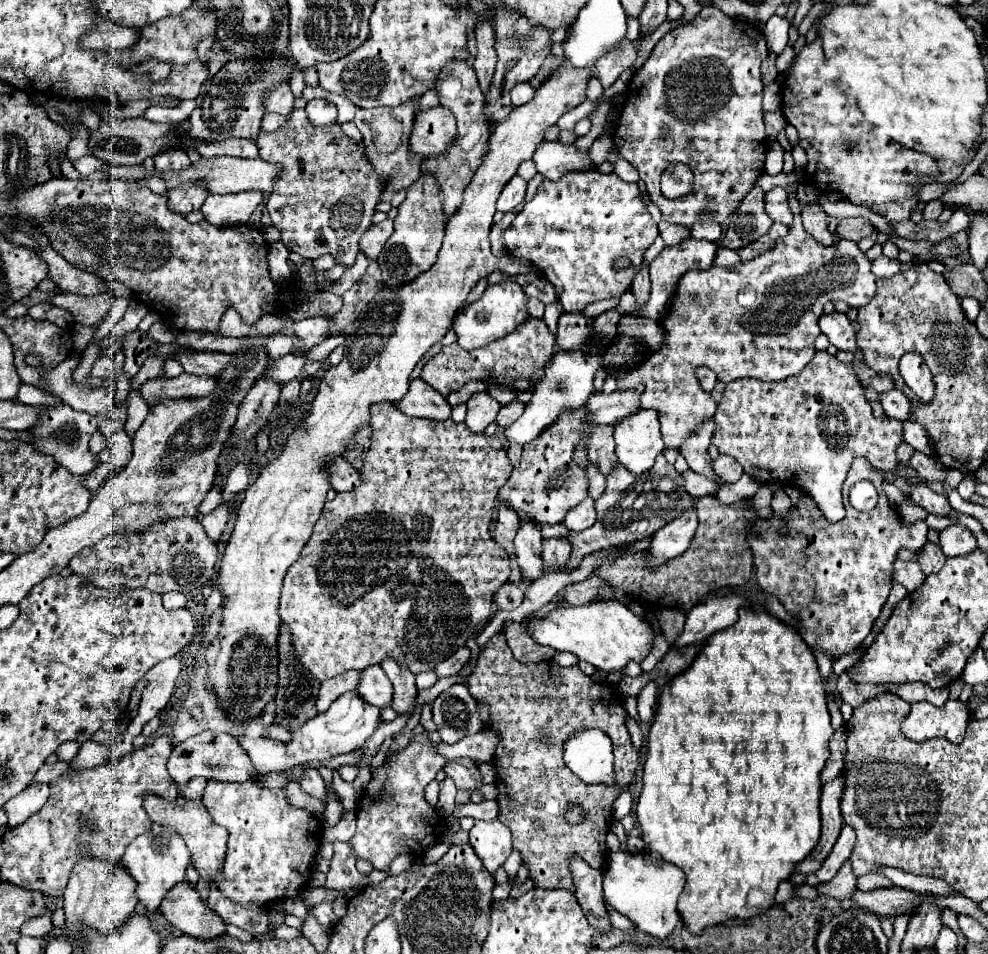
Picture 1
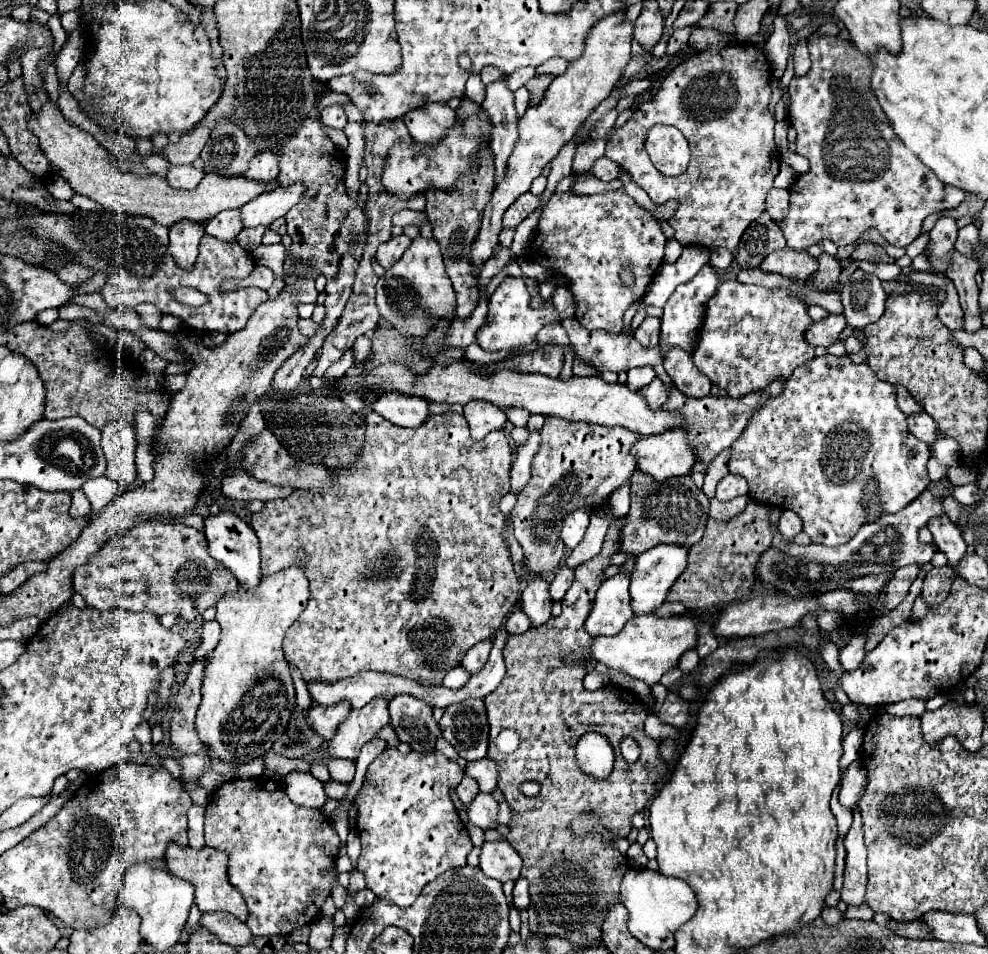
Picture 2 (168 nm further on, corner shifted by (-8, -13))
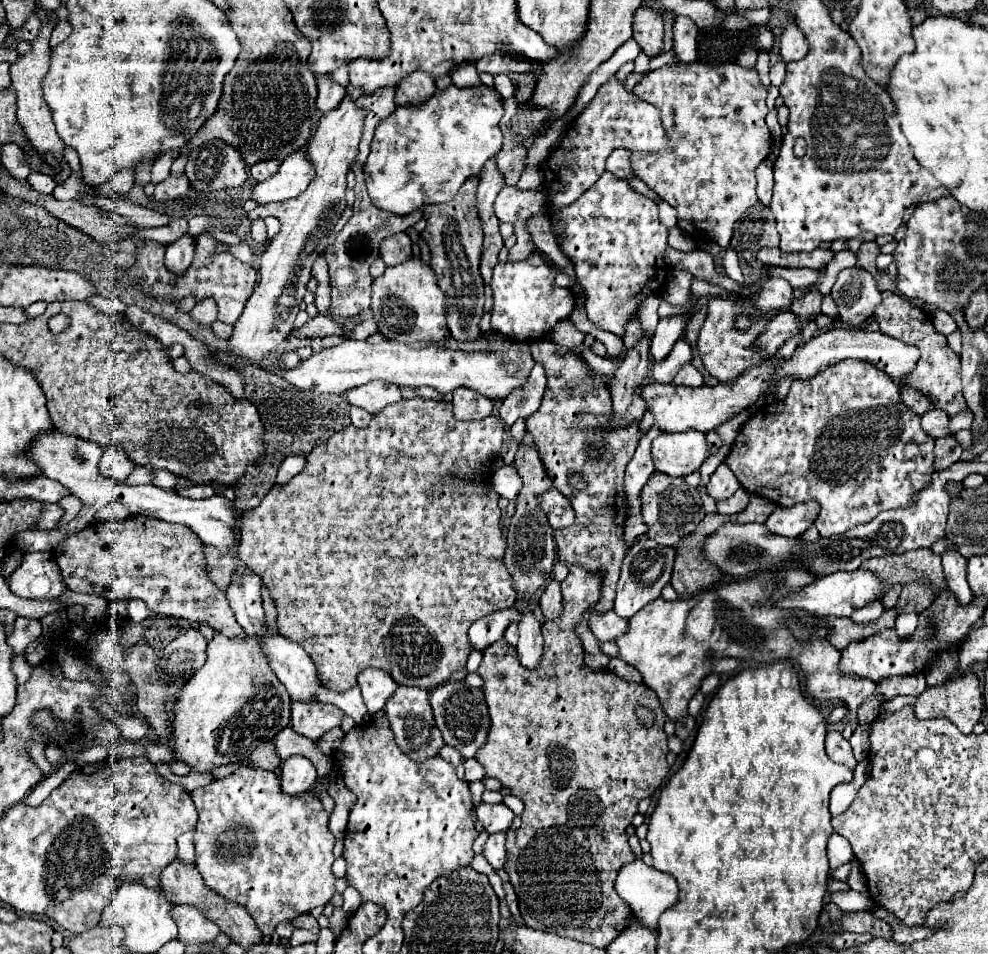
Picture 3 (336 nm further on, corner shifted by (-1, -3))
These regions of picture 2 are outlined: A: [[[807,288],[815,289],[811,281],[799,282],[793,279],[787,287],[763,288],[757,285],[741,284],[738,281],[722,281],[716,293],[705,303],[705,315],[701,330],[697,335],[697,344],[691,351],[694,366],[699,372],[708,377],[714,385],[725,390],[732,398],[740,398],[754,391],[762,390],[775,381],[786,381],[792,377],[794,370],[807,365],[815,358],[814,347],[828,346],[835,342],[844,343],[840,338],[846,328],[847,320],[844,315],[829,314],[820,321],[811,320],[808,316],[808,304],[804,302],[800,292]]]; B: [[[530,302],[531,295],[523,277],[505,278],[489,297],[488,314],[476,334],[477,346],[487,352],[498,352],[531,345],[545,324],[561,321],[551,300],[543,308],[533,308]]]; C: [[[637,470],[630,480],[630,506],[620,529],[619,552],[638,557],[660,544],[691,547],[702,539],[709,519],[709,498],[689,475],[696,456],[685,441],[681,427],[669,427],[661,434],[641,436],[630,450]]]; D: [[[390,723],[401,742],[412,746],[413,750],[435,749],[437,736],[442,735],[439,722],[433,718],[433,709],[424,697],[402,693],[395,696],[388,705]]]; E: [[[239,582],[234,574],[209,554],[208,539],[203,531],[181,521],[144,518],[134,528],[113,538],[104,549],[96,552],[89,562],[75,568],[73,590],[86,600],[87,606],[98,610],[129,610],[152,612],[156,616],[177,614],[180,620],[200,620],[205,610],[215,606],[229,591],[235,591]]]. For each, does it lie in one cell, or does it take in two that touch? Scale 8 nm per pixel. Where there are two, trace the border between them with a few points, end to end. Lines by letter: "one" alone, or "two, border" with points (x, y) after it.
A: two, border (812, 321), (804, 337), (813, 347)
B: one
C: two, border (637, 470), (643, 471), (658, 481), (663, 481), (668, 477), (676, 475), (688, 475)
D: one
E: one

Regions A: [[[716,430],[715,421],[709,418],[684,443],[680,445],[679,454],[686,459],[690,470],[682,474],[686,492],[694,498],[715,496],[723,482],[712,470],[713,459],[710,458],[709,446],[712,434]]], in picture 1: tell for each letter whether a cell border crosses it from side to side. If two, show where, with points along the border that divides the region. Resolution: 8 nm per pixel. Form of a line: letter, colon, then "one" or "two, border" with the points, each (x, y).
A: two, border (690, 470), (704, 474), (719, 485)

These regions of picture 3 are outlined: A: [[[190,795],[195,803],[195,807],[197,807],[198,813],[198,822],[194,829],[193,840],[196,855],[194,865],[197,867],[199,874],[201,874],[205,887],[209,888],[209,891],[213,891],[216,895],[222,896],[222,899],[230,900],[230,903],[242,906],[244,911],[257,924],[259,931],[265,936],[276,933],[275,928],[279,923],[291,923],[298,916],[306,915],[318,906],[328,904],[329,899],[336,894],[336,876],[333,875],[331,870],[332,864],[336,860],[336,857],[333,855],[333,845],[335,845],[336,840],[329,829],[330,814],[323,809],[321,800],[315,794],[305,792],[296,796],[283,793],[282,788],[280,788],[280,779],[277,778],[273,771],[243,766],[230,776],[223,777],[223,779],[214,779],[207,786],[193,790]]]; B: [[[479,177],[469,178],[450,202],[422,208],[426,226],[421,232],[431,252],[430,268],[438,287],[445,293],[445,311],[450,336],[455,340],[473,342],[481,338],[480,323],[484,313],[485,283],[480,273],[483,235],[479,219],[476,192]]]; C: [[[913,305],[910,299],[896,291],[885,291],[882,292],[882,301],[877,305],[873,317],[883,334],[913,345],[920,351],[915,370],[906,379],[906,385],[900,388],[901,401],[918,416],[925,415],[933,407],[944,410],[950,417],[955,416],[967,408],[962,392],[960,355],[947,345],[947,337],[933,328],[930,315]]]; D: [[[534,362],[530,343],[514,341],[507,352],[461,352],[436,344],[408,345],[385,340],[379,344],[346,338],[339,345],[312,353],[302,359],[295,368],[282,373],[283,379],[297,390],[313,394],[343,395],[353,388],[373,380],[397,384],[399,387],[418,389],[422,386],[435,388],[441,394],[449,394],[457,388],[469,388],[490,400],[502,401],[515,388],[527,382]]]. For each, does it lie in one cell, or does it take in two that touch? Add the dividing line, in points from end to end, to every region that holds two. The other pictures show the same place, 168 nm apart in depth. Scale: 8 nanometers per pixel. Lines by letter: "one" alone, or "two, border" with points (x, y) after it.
A: one
B: one
C: two, border (905, 385), (912, 385), (919, 389), (934, 406)
D: one

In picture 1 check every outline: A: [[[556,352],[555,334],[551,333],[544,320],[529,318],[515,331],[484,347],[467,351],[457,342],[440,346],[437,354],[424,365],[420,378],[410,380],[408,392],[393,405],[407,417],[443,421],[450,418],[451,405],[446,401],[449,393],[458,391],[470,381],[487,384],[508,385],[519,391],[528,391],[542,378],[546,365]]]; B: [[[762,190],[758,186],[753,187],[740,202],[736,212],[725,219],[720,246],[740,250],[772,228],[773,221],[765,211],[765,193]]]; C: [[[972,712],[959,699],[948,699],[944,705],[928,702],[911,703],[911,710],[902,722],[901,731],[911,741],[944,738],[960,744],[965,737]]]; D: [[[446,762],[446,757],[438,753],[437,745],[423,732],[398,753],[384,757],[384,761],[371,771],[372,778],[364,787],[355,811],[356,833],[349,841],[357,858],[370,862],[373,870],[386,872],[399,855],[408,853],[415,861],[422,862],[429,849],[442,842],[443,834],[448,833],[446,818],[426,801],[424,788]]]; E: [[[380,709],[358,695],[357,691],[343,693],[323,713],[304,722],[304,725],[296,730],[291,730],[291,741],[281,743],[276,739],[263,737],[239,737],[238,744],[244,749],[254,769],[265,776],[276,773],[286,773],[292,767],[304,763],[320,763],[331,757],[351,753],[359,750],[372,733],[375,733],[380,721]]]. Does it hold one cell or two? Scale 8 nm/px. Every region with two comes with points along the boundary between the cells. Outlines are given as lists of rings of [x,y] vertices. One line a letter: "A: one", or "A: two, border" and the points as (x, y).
A: two, border (420, 378), (425, 380), (444, 398)
B: one
C: one
D: one
E: one

